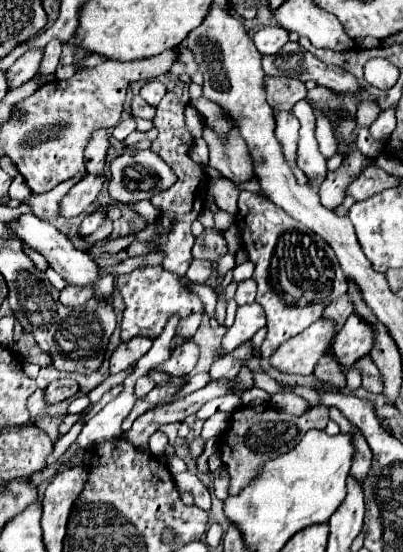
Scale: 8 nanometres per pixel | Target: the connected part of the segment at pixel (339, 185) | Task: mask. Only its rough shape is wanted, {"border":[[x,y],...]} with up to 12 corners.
{"border":[[357,149],[321,183],[321,203],[331,211],[343,203],[347,185],[361,173]]}

